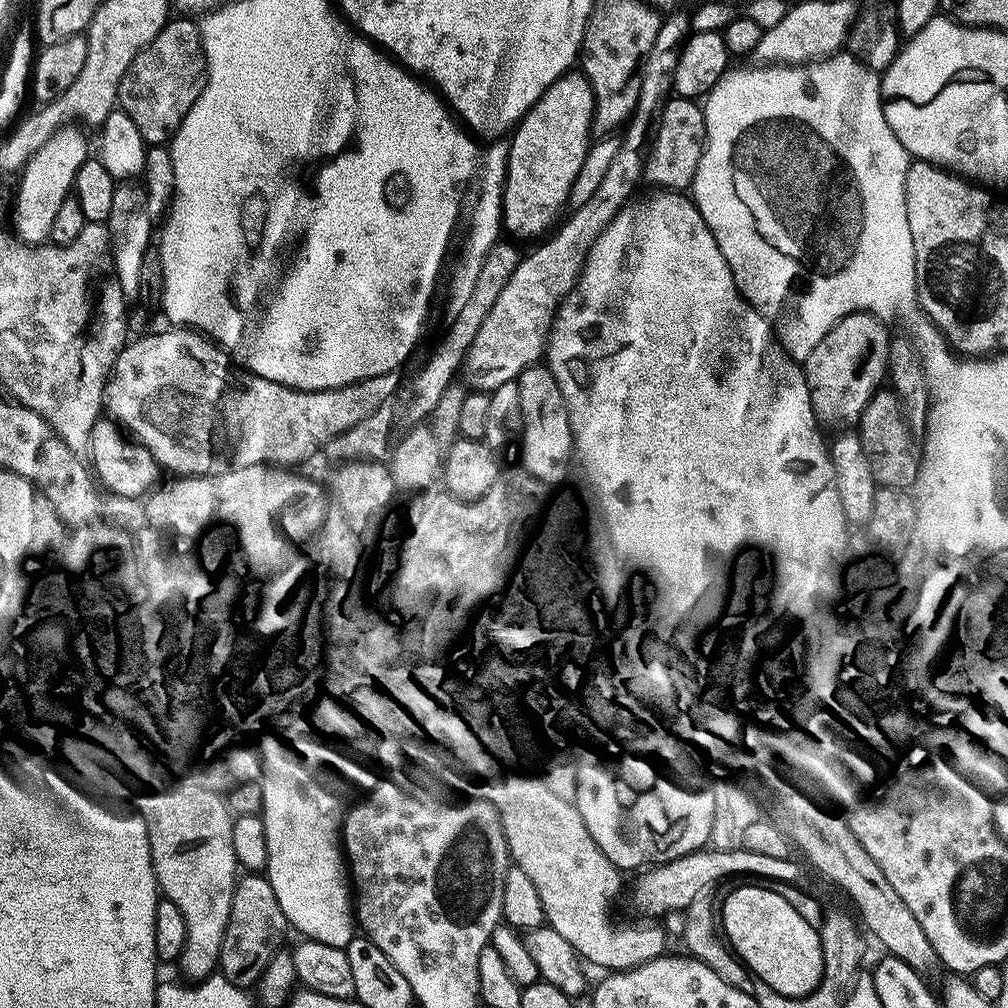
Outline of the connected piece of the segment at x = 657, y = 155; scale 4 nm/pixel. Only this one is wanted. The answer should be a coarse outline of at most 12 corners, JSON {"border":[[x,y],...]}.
{"border":[[669,99],[645,181],[691,189],[707,142],[703,107]]}

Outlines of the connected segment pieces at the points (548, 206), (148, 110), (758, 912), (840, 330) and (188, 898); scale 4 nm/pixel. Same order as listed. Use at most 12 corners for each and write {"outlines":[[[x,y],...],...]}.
{"outlines":[[[583,71],[554,82],[508,144],[503,223],[557,227],[593,143]],[[173,19],[134,58],[119,111],[171,145],[204,93],[200,25]],[[771,887],[724,900],[724,932],[757,980],[803,1000],[824,943]],[[855,312],[806,361],[816,412],[852,430],[889,379],[889,325]],[[219,791],[152,792],[159,891],[192,982],[219,969],[238,883]]]}

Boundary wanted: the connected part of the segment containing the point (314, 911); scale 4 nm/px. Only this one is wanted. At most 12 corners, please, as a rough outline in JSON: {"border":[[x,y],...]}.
{"border":[[262,766],[266,878],[301,937],[346,949],[350,772]]}

